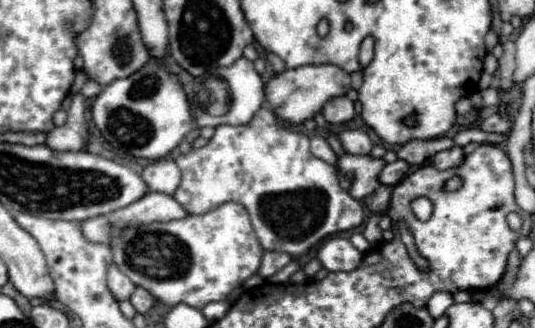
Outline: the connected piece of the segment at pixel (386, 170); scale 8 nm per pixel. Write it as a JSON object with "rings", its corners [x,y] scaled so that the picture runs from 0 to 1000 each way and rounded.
{"rings":[[[757,491],[723,497],[716,509],[716,521],[708,527],[708,558],[716,558],[716,564],[742,564],[761,521],[764,521],[764,503]]]}

